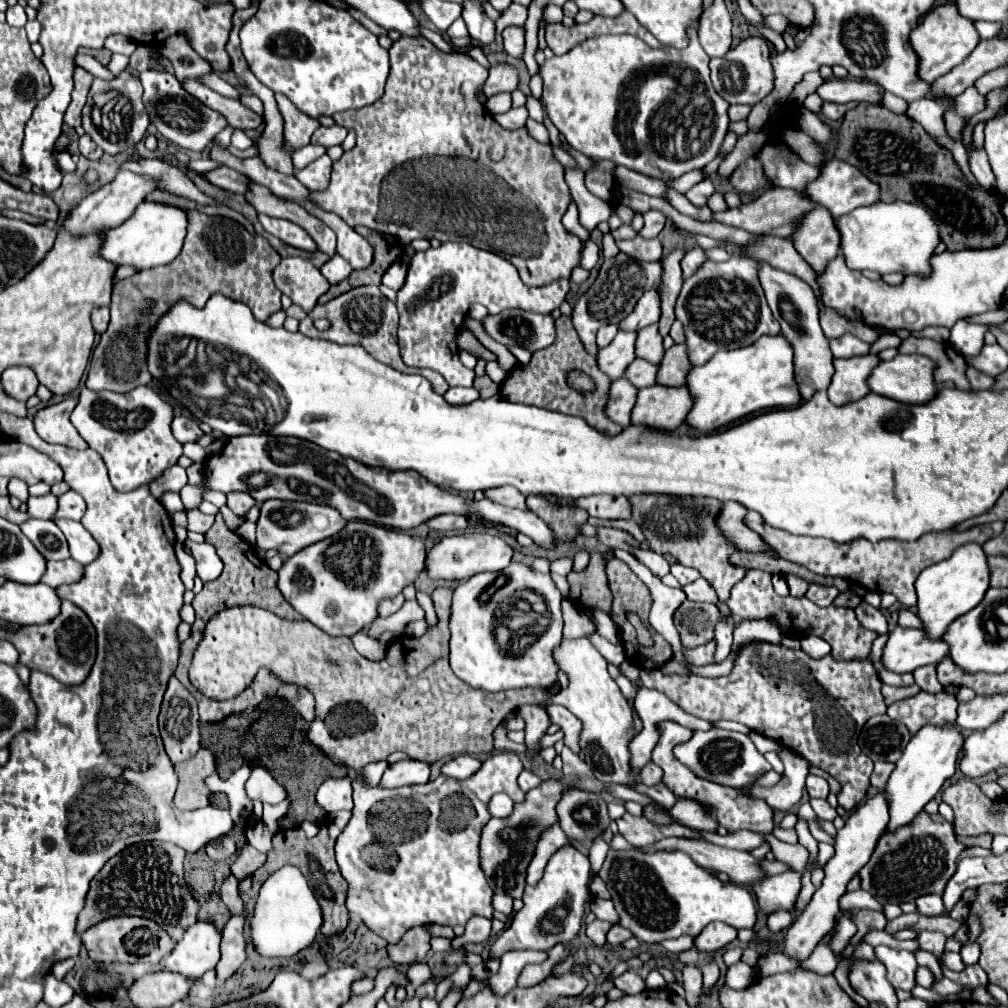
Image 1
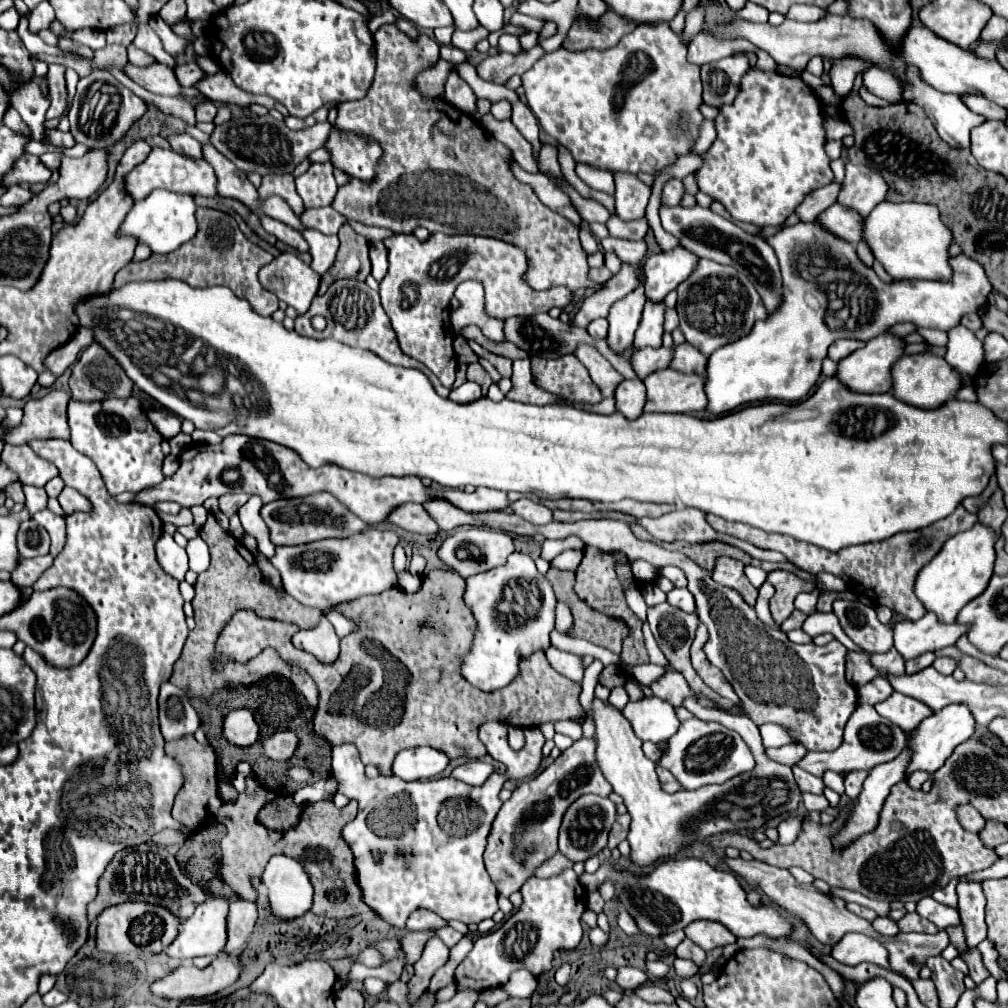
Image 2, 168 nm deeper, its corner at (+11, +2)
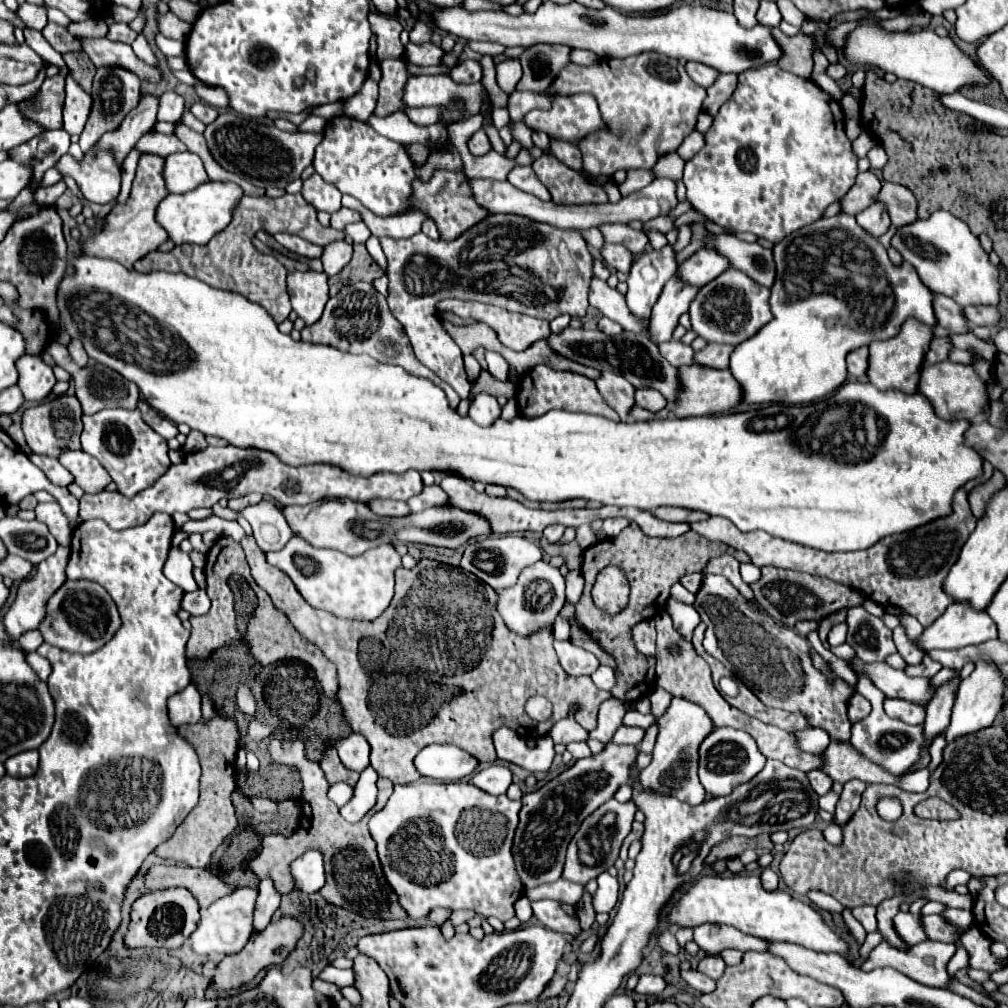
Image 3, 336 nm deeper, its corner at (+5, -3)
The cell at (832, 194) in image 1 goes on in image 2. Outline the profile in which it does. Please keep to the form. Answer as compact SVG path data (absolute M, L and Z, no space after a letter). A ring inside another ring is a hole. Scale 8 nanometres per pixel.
M848 162L844 190L840 192L838 204L860 210L860 214L868 216L880 202L886 200L888 190L890 186L878 172L868 170L868 166L856 166Z

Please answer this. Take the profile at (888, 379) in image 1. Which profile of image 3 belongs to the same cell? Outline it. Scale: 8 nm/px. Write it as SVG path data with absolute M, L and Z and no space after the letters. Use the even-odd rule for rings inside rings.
M952 361L924 363L920 371L918 393L922 393L932 403L936 415L942 419L970 419L972 421L988 405L984 381L980 381L980 377L974 373L970 365L960 365Z

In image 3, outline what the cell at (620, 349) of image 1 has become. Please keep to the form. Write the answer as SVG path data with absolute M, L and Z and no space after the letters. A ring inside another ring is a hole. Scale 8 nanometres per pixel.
M664 245L660 251L642 253L628 275L628 293L626 301L630 313L638 319L648 319L650 309L658 301L658 295L666 281L676 271L676 253L672 245Z

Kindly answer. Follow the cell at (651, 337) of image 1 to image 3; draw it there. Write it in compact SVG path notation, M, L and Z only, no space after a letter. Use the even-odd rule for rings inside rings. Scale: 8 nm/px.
M674 277L664 285L650 315L650 341L652 343L660 345L672 339L672 331L678 325L678 317L688 311L688 305L696 293L698 293L698 287L684 285Z

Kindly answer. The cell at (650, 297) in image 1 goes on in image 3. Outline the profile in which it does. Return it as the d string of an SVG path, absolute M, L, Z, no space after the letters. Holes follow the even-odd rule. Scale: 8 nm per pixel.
M702 249L702 251L696 251L694 255L690 255L688 259L684 259L678 265L674 275L678 275L678 279L682 279L682 281L694 283L694 287L702 287L702 285L710 283L712 279L716 279L728 267L730 267L730 263L726 257L722 257L716 251Z

